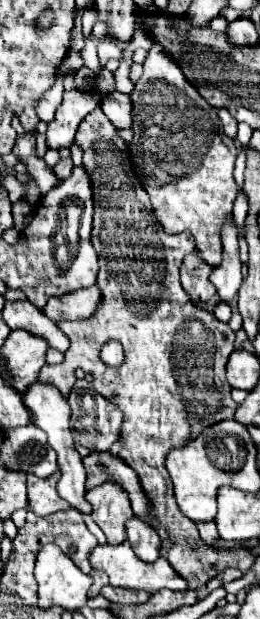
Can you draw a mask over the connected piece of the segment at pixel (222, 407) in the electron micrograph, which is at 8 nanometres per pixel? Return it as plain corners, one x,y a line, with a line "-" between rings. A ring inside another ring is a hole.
101,106
87,114
81,120
81,126
75,134
75,144
83,148
83,166
89,170
93,198
95,198
95,214
93,214
93,246
99,256
99,276
97,286
101,290
101,306
97,306
95,314
85,320
77,322
59,322
57,326
67,334
71,340
71,348
65,352
65,362
57,366
43,366
39,380
55,384
63,396
69,396
77,366
85,372
93,374
95,390
115,402
123,414
125,422
121,426
121,436
127,440
121,448
119,456
129,462
129,466
139,474
139,480
149,494
153,504
153,516
157,518
157,528
161,536
161,544
175,554
161,554
175,572
187,580
189,590
197,590
207,580
215,578
221,570
229,566
229,558
239,554
237,550
231,552
217,552
207,546
195,528
181,510
177,510
177,502
173,498
173,486
169,482
169,472
165,470
165,454
175,448
183,446
187,440
195,438
205,426
221,420
233,418
237,404
231,398
231,386
225,380
225,364
229,354
233,352
235,332
219,322
211,312
201,310
191,304
189,296
185,294
179,282
179,268
183,258
195,250
193,236
189,232
181,234
165,234
163,226
155,220
149,208
149,194
145,192
139,174
133,170
131,154
127,142
119,136
119,130
105,118
-
107,340
119,340
125,348
125,364
119,368
109,368
99,360
99,350

